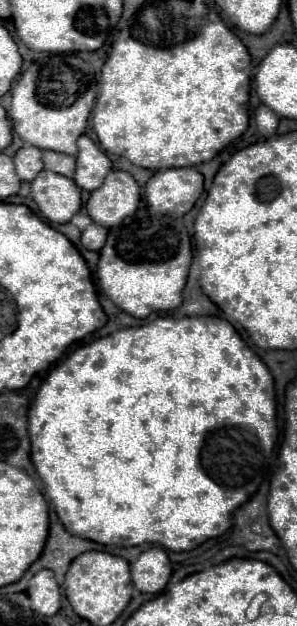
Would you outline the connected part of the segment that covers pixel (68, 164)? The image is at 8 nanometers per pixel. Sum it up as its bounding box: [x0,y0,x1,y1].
[45,150,75,178]

